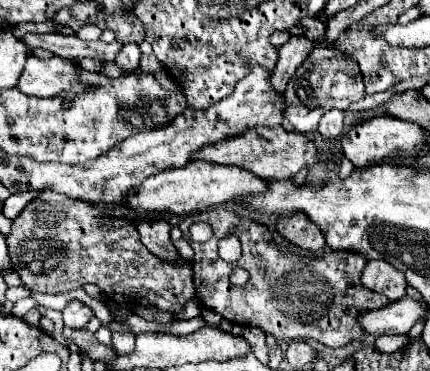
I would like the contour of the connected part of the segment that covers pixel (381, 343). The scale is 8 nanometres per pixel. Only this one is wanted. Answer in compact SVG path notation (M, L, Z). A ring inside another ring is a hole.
M403 334L401 336L379 336L373 346L379 352L395 352L395 350L403 348L407 342L409 342L409 336L403 336Z

